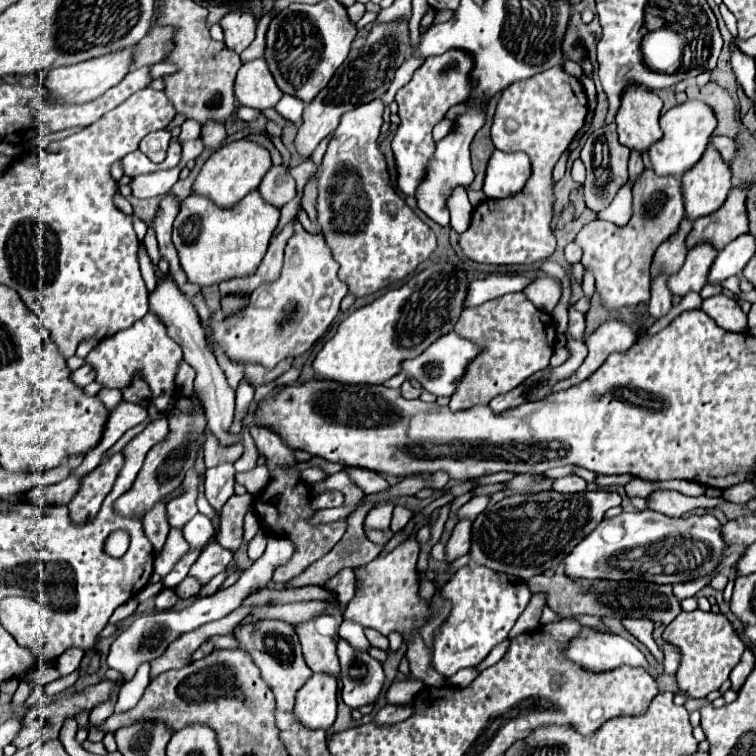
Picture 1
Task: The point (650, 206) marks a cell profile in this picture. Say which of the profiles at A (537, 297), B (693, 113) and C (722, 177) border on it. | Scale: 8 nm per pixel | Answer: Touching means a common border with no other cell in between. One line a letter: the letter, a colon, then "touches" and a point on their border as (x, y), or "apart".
A: apart
B: touches (664, 175)
C: touches (682, 196)

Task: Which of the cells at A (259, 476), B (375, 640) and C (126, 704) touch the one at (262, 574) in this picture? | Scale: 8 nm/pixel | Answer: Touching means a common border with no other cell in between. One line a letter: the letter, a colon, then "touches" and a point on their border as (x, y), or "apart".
A: apart
B: apart
C: touches (140, 666)

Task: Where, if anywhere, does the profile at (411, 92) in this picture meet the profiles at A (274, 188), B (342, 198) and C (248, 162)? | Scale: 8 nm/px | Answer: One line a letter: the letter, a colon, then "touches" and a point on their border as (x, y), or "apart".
A: apart
B: touches (397, 190)
C: apart

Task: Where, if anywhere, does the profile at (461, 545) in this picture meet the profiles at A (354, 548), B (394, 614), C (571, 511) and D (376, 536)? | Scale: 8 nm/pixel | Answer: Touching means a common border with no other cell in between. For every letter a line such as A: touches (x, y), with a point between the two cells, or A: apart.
A: apart
B: apart
C: touches (471, 536)
D: apart

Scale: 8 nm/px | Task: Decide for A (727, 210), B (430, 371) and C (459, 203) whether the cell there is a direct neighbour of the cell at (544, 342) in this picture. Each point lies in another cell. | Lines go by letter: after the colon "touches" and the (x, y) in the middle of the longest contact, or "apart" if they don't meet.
A: apart
B: touches (472, 361)
C: apart

